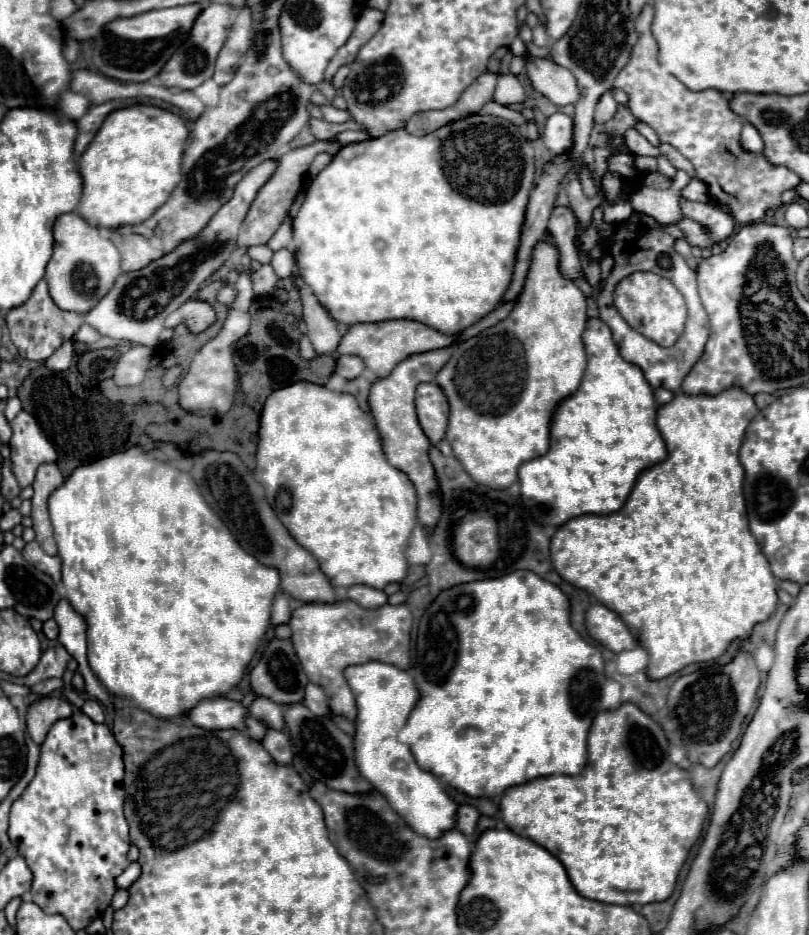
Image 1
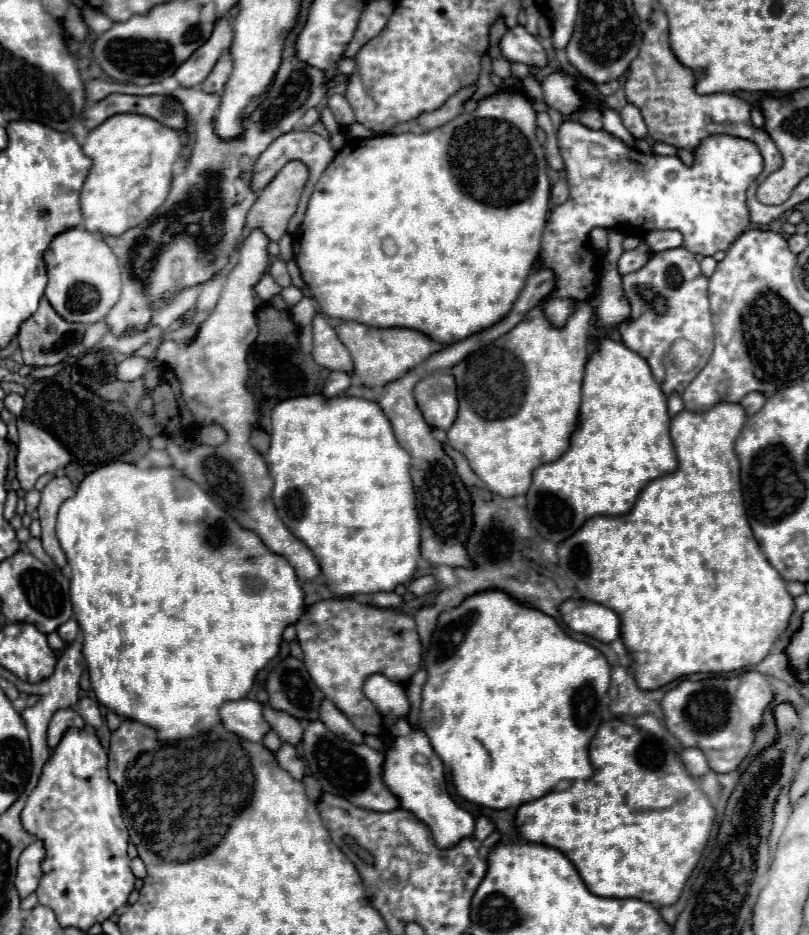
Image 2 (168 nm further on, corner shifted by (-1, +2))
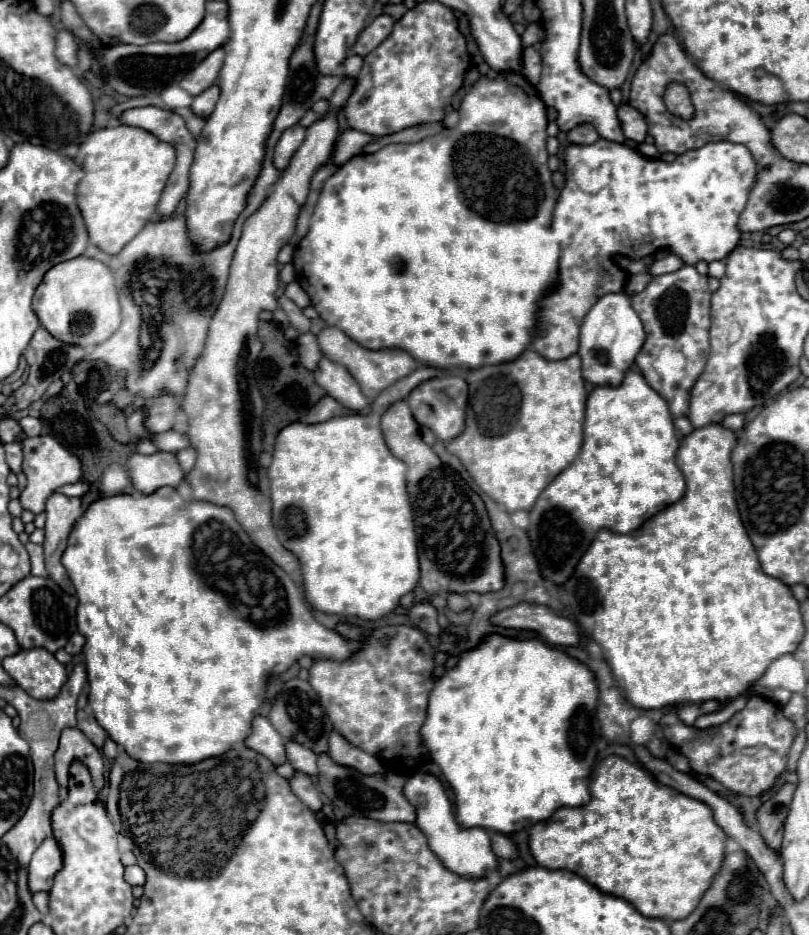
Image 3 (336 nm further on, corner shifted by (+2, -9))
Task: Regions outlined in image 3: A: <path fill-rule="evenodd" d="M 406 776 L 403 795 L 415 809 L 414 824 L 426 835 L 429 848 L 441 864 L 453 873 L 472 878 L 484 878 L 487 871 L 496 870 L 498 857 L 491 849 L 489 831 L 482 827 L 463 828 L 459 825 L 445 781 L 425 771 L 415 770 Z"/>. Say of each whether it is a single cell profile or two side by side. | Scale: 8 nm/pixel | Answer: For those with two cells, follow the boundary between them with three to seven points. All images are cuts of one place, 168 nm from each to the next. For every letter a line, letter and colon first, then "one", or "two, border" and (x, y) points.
A: one

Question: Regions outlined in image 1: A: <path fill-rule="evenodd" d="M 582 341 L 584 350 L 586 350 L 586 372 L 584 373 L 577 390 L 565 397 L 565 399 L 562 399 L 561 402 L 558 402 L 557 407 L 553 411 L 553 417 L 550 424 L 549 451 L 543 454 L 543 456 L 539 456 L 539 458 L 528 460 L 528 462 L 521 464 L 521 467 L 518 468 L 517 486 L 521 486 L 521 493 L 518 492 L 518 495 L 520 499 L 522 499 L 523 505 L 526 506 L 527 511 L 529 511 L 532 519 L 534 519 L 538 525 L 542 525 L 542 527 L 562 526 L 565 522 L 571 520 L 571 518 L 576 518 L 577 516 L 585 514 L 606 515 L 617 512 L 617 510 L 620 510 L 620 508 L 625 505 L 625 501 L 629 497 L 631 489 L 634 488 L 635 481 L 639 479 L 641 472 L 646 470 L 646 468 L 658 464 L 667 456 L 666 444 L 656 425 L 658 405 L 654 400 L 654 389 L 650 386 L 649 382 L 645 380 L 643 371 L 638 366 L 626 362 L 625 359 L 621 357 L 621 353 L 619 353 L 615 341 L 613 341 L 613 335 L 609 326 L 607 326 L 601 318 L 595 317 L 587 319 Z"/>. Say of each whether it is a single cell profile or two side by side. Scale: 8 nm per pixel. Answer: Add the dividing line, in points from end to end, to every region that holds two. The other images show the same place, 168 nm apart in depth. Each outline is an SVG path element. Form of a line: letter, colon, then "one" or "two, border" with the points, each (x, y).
A: one

